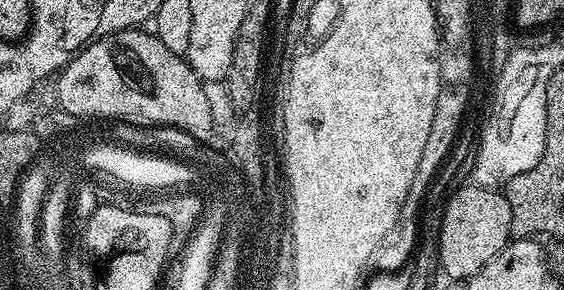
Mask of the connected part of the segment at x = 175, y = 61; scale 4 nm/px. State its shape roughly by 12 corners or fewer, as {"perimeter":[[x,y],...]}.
{"perimeter":[[113,31],[55,76],[83,114],[214,132],[204,83],[155,33]]}

